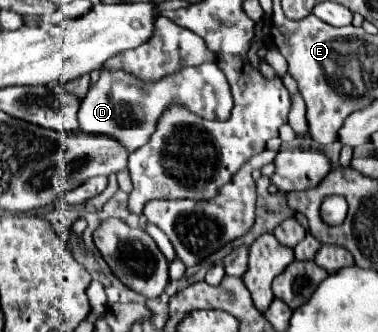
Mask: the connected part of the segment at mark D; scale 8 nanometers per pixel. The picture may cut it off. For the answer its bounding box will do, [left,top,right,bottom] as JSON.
[79,64,233,152]

